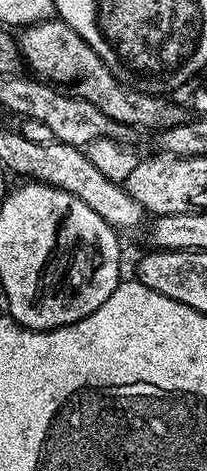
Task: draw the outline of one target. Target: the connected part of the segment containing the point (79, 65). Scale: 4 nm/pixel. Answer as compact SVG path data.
M52 19L28 25L18 30L17 40L20 58L26 68L28 65L32 69L28 70L36 78L54 85L56 89L62 89L64 93L72 93L77 99L85 99L85 103L93 103L93 107L105 111L105 115L117 123L161 131L188 120L189 113L186 113L188 110L184 106L163 95L142 93L117 80L101 55L97 55L97 51L93 51L93 47L89 47L89 43L85 43L85 39L81 39L81 35L69 27L69 23Z

